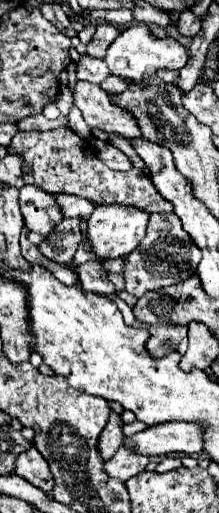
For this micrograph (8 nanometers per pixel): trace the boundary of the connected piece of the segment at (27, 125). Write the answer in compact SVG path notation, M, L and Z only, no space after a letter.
M42 114L27 116L20 120L16 125L20 131L48 131L60 126L66 126L68 116L60 115L56 120L48 120Z

